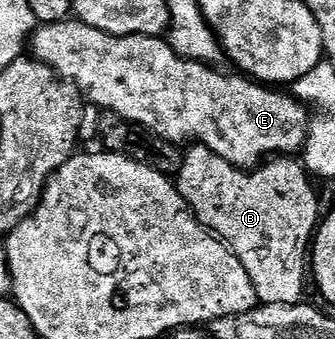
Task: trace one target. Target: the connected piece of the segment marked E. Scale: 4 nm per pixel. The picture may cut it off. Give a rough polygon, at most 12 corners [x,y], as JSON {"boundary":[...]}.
{"boundary":[[40,24],[34,60],[90,104],[250,171],[298,154],[290,92],[163,37]]}

